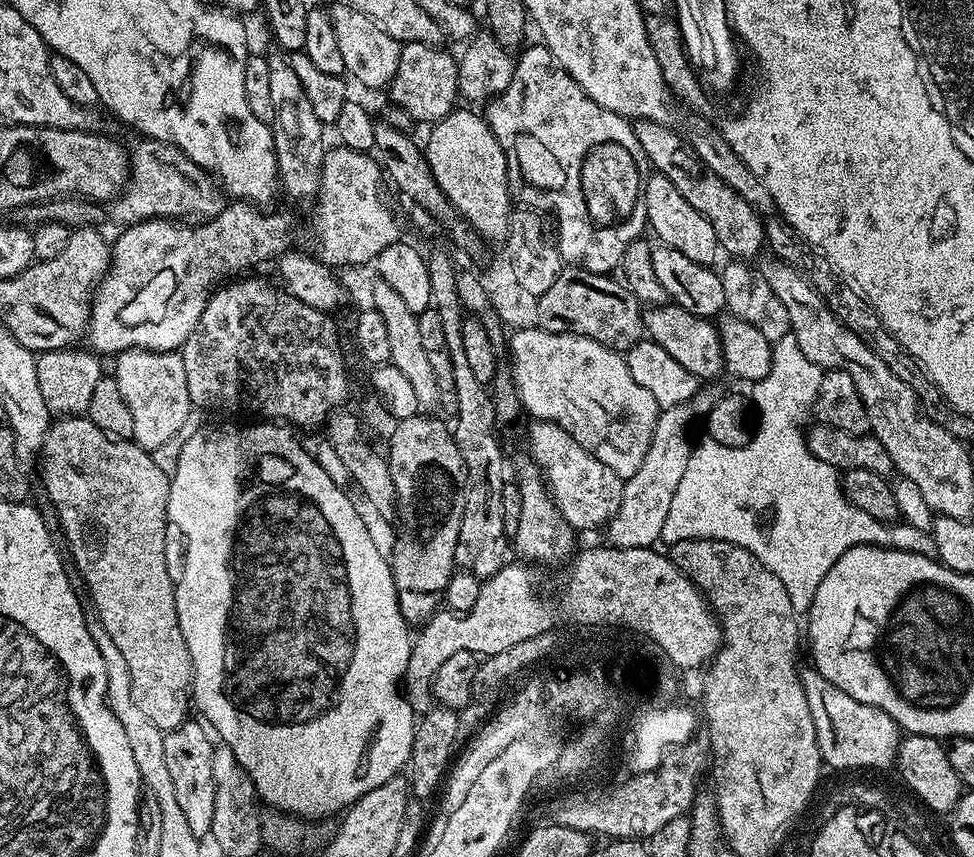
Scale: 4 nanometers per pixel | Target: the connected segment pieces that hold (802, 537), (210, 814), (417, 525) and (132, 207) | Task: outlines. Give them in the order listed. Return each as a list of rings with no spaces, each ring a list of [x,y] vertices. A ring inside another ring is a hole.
[[[786,335],[778,338],[772,346],[770,374],[755,381],[750,399],[758,419],[754,424],[752,441],[741,448],[722,446],[707,438],[701,439],[686,462],[686,474],[678,482],[678,491],[670,510],[666,513],[666,523],[662,526],[660,540],[671,546],[683,540],[721,540],[734,546],[742,546],[766,566],[786,586],[790,594],[790,606],[797,614],[807,613],[814,602],[814,594],[830,571],[830,566],[854,546],[876,544],[879,548],[897,548],[903,552],[917,552],[923,556],[935,557],[936,547],[929,533],[914,530],[907,524],[883,524],[881,520],[870,518],[866,510],[858,510],[844,496],[841,473],[833,466],[814,458],[808,449],[805,429],[800,429],[800,419],[804,408],[811,409],[816,402],[818,386],[822,386],[825,369],[820,368],[798,346],[798,338]]]
[[[189,718],[174,730],[165,732],[162,746],[170,779],[174,782],[174,795],[178,798],[178,806],[190,830],[197,837],[204,838],[211,833],[214,822],[214,740],[209,729],[199,719],[195,719]]]
[[[417,414],[405,420],[396,420],[396,429],[388,440],[388,473],[392,479],[392,490],[396,494],[396,510],[400,520],[400,537],[390,551],[392,578],[396,591],[400,593],[402,618],[409,625],[419,626],[437,611],[438,596],[448,586],[456,563],[458,530],[462,526],[464,492],[468,489],[468,471],[462,462],[462,454],[456,445],[456,437],[440,420],[432,416]]]
[[[147,138],[139,141],[130,148],[130,167],[128,169],[128,183],[124,191],[111,201],[112,216],[120,223],[120,226],[141,224],[143,220],[155,220],[157,218],[211,218],[226,207],[226,196],[204,169],[198,167],[183,150],[174,144],[167,144],[161,140]]]

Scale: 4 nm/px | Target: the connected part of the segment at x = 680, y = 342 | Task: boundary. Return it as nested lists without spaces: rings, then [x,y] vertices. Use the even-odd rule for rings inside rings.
[[[669,302],[663,306],[649,307],[644,312],[644,330],[647,339],[662,346],[662,350],[672,355],[684,369],[690,370],[697,381],[712,382],[708,380],[724,372],[720,330],[709,317],[690,314],[690,310]]]

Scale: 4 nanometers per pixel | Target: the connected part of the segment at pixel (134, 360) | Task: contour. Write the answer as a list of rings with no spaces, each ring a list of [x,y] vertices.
[[[131,348],[119,353],[115,360],[114,375],[118,382],[118,390],[122,390],[122,398],[126,398],[126,407],[129,408],[134,421],[132,440],[139,448],[144,448],[150,453],[158,450],[158,446],[163,446],[182,427],[182,422],[186,422],[186,418],[193,411],[190,390],[186,390],[186,366],[183,355],[179,351],[151,352],[145,348]]]

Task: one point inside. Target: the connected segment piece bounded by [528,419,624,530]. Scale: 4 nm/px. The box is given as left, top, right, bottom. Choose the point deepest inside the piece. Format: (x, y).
(587, 493)

